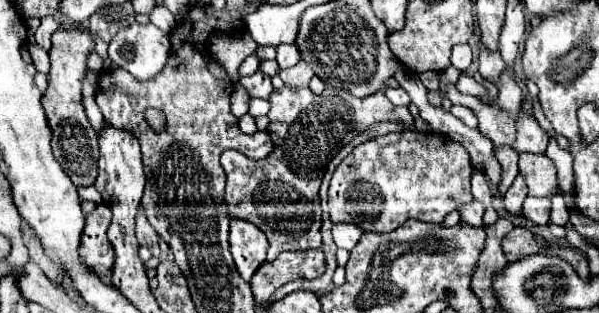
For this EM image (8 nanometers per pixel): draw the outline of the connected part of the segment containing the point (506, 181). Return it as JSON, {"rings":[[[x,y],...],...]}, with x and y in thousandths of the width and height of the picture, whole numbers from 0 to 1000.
{"rings":[[[838,463],[838,470],[828,470],[825,495],[835,514],[835,527],[841,534],[841,572],[838,572],[835,597],[831,597],[831,617],[841,623],[841,610],[855,591],[855,578],[858,578],[858,565],[865,553],[865,489],[855,470]]]}

